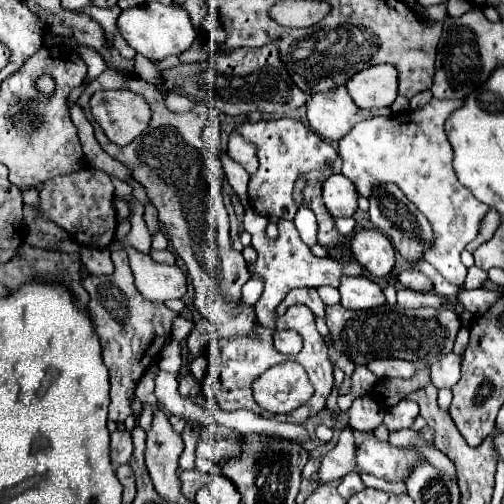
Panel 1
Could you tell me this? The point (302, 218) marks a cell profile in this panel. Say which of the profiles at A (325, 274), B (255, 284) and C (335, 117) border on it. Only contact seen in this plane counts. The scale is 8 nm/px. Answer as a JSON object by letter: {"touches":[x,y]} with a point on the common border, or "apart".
{"A":{"touches":[300,235]},"B":"apart","C":"apart"}

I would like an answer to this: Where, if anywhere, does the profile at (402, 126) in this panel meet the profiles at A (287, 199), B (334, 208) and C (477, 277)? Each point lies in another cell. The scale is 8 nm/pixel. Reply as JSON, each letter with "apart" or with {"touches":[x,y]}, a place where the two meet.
{"A":{"touches":[341,161]},"B":{"touches":[352,183]},"C":{"touches":[465,277]}}

